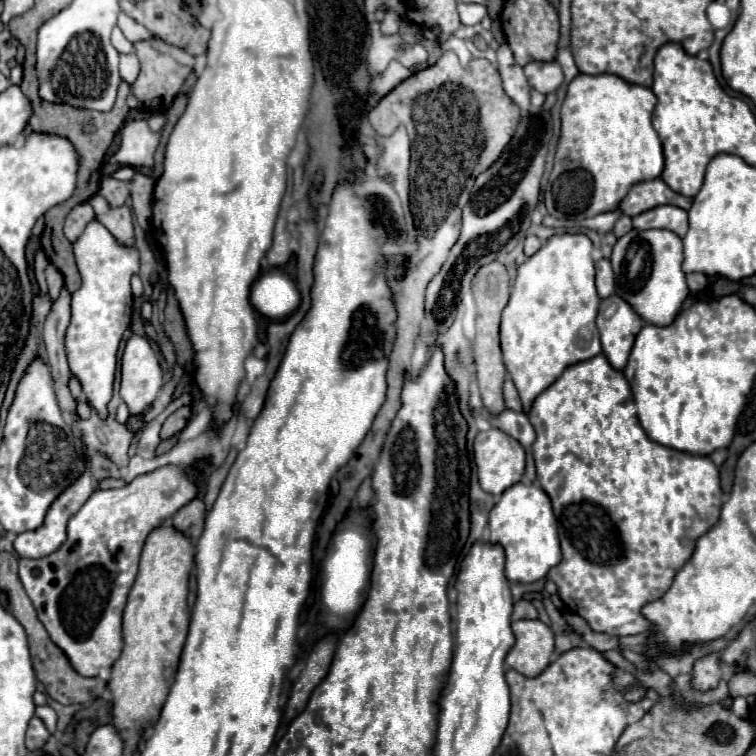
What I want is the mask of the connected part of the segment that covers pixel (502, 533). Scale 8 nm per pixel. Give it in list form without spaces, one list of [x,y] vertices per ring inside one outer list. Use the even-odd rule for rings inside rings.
[[[517,482],[507,488],[489,514],[489,528],[489,540],[505,548],[505,574],[511,582],[529,584],[541,580],[561,560],[557,520],[553,514],[551,498],[539,484]]]

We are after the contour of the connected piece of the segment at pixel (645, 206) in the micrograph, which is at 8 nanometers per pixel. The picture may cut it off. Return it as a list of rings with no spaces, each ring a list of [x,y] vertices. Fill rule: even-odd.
[[[655,178],[655,180],[649,180],[649,182],[635,184],[629,190],[629,194],[621,200],[619,208],[621,208],[623,214],[633,218],[641,212],[647,212],[647,210],[651,210],[655,206],[663,206],[663,204],[671,204],[671,206],[689,210],[693,200],[687,198],[687,196],[675,194],[661,178]]]

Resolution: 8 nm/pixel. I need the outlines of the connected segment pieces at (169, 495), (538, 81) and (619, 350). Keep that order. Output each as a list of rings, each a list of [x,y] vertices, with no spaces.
[[[163,466],[153,472],[137,476],[119,490],[95,490],[77,514],[67,524],[67,540],[49,556],[37,560],[19,560],[19,578],[27,596],[31,598],[39,620],[47,628],[51,640],[67,654],[71,666],[83,676],[97,676],[101,668],[111,668],[123,650],[121,618],[127,594],[135,582],[139,554],[145,538],[161,522],[175,516],[189,500],[197,496],[197,484],[181,466]]]
[[[557,60],[529,62],[523,70],[525,70],[525,76],[529,80],[529,86],[543,92],[543,94],[555,92],[559,88],[559,84],[563,82],[563,70],[561,70]]]
[[[619,296],[601,300],[597,314],[597,328],[601,334],[603,354],[615,370],[623,370],[635,342],[635,334],[643,328],[643,320]]]

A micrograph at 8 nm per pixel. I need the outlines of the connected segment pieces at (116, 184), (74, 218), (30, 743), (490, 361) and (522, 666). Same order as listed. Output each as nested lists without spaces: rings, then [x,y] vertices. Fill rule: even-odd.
[[[103,178],[99,192],[111,202],[111,206],[121,206],[129,196],[127,184],[121,180],[115,180],[115,178]]]
[[[87,202],[75,206],[75,210],[71,210],[71,214],[69,214],[67,220],[65,220],[65,236],[67,236],[67,240],[69,240],[69,242],[75,242],[75,240],[81,236],[83,228],[85,228],[93,218],[95,218],[95,212],[93,212],[93,208],[91,208]]]
[[[33,716],[27,728],[27,748],[37,750],[39,746],[43,746],[43,742],[47,742],[47,738],[49,738],[49,732],[45,724],[37,716]]]
[[[495,260],[479,268],[479,272],[473,278],[473,296],[477,304],[477,338],[475,338],[475,366],[477,366],[477,384],[479,392],[483,398],[483,404],[489,412],[499,414],[505,410],[503,402],[503,380],[505,380],[505,366],[503,366],[503,356],[499,348],[499,320],[501,320],[501,310],[505,308],[509,300],[509,274],[507,268]]]
[[[517,620],[517,622],[513,622],[513,632],[515,632],[517,642],[505,658],[507,666],[521,672],[523,676],[541,674],[549,666],[551,654],[553,654],[553,632],[551,632],[551,628],[547,624],[543,624],[541,620]]]

